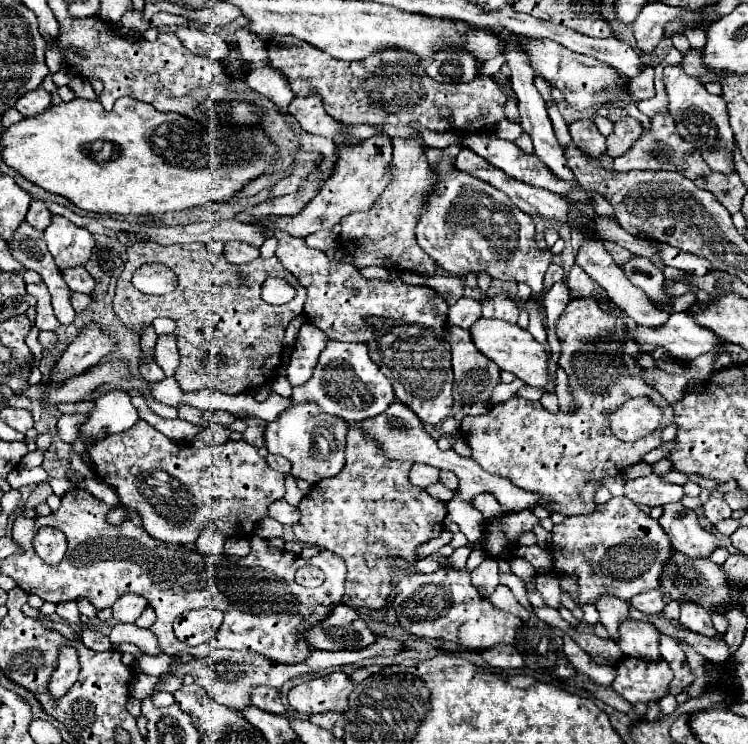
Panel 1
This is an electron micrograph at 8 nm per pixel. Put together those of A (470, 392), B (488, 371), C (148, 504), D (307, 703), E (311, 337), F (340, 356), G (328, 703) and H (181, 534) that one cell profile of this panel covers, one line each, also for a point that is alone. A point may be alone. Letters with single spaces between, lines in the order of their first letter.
A B
C H
D G
E
F

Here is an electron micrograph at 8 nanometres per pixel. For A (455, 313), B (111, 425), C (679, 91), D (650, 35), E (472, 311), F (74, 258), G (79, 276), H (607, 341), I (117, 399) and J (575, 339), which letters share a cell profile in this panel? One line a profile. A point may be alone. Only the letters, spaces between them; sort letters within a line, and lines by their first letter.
A E
B I
C
D
F
G
H J

